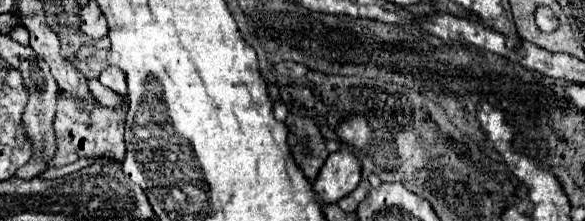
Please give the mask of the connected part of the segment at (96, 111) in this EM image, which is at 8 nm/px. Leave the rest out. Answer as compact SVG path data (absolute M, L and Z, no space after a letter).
M59 92L57 114L55 114L55 120L53 120L57 148L55 148L55 156L51 158L51 168L71 164L79 158L111 156L119 162L125 158L123 126L125 126L125 114L129 110L129 96L123 94L119 98L121 98L121 106L115 108L115 110L107 108L105 104L95 100L95 104L99 104L99 108L91 108L91 112L83 112L83 110L79 110L79 104L75 104L75 100L67 100L67 96L63 96L63 92Z

